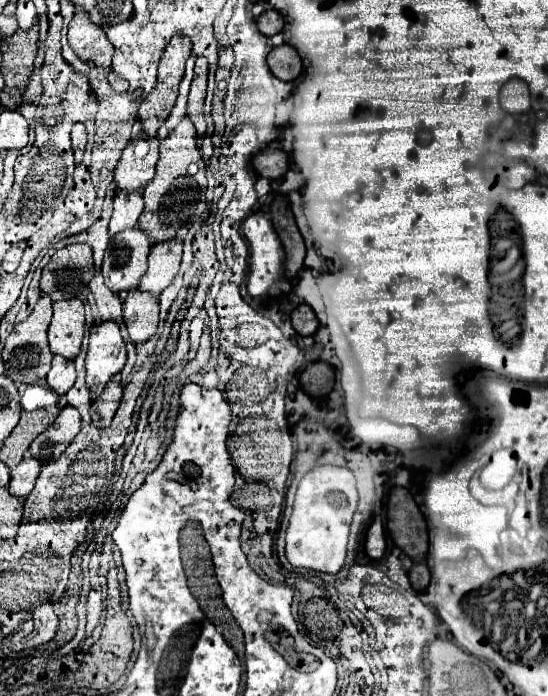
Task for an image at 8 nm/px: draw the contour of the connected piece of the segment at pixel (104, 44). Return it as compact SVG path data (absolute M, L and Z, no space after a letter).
M78 10L68 26L68 44L82 62L108 68L112 64L114 48L106 38L104 30L88 20L84 10Z

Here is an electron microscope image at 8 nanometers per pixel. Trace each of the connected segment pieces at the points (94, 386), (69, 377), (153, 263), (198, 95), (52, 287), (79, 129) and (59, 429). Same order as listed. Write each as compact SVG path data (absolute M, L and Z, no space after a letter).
M100 322L90 328L90 344L86 352L86 386L92 398L100 396L108 380L126 364L126 348L120 328L114 322Z
M54 356L54 358L52 358L50 372L48 372L48 376L46 376L48 386L50 386L58 396L62 396L62 394L66 394L66 392L72 388L74 380L76 380L76 370L74 370L72 360L62 358L62 356Z
M178 240L154 244L148 256L148 270L140 280L140 290L152 296L160 296L178 274L182 258L182 244Z
M198 58L196 68L194 68L190 96L188 96L188 118L194 122L198 136L206 134L206 122L204 122L204 114L202 114L202 106L204 106L204 98L206 98L206 76L208 76L208 62L206 62L206 58Z
M72 244L56 250L42 270L40 290L52 300L78 298L94 276L92 250L86 244Z
M74 124L72 128L72 150L74 150L74 160L76 164L82 162L82 156L84 156L84 148L86 148L86 130L84 130L84 124Z
M66 406L54 420L54 424L30 444L30 456L58 458L70 446L78 430L80 430L80 414L76 408Z

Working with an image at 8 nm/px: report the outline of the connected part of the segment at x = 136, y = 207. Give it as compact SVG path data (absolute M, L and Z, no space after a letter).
M118 192L114 196L114 212L108 226L108 236L116 236L116 232L122 232L124 228L134 228L140 214L144 210L142 194L124 194Z

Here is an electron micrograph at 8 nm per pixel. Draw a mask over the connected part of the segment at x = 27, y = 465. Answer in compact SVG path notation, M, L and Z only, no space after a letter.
M26 454L24 460L12 468L12 478L8 484L10 494L16 498L26 498L32 492L38 474L40 474L40 462Z

